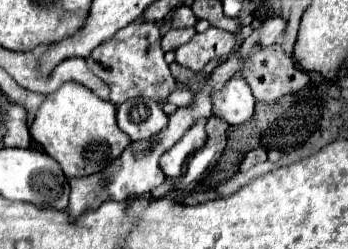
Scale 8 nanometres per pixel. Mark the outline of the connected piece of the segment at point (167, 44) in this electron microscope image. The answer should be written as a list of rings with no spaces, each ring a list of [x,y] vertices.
[[[169,29],[165,35],[163,35],[163,41],[161,41],[161,47],[163,51],[175,51],[179,45],[187,43],[191,37],[195,35],[195,29]]]

